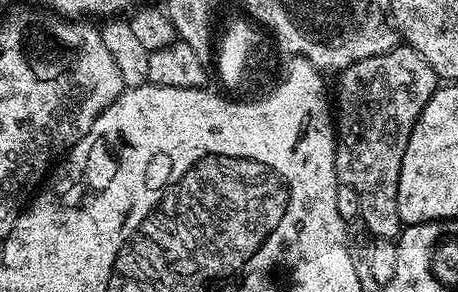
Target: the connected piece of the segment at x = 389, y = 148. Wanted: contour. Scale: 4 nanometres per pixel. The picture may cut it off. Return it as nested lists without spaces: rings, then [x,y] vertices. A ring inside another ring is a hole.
[[[396,46],[390,52],[365,58],[350,64],[338,73],[339,85],[333,88],[333,123],[335,126],[335,172],[339,183],[357,194],[360,210],[357,216],[365,220],[372,237],[381,240],[395,240],[401,231],[401,221],[397,214],[397,190],[401,178],[401,158],[405,158],[405,146],[409,146],[409,134],[425,110],[429,98],[440,87],[439,75],[417,54],[417,50],[406,46]]]

